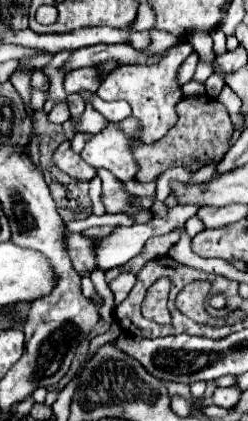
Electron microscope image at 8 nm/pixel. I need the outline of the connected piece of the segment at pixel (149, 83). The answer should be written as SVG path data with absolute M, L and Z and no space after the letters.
M179 43L175 47L171 47L159 63L155 65L123 65L115 71L111 71L105 81L99 87L99 97L103 101L119 101L125 99L131 109L133 109L133 117L139 121L139 135L143 143L155 143L159 141L177 121L177 113L175 113L175 105L181 101L183 93L177 85L177 71L181 67L181 63L191 55L191 45L189 43Z

